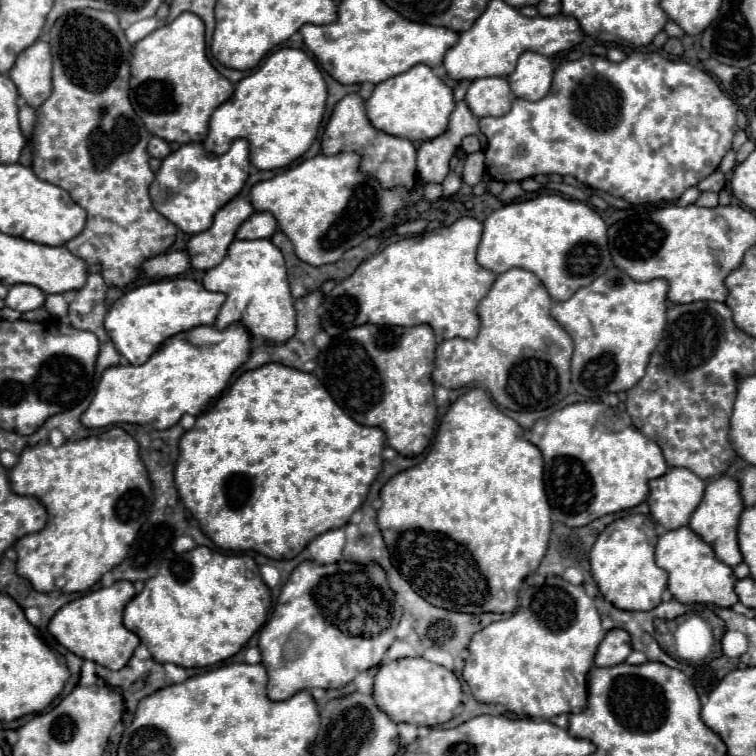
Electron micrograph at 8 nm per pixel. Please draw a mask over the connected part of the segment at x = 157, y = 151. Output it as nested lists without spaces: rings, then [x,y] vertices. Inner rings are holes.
[[[152,137],[150,143],[148,143],[148,153],[156,159],[164,159],[166,155],[170,155],[170,145],[164,141],[164,139],[158,139],[158,137]]]

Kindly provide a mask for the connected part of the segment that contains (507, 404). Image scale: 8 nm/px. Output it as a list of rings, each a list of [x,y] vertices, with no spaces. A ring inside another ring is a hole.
[[[514,267],[506,273],[500,273],[488,295],[478,305],[478,315],[482,321],[478,337],[448,339],[438,345],[432,373],[434,383],[448,389],[464,387],[468,383],[484,385],[500,407],[512,411],[540,411],[560,403],[570,393],[570,359],[574,353],[574,341],[566,329],[550,315],[552,305],[552,297],[532,271]]]

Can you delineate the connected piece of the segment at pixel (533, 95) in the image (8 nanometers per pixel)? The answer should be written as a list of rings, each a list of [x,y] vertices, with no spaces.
[[[526,51],[520,55],[514,73],[508,75],[508,83],[516,97],[538,101],[548,93],[552,75],[554,75],[554,63],[550,57]]]

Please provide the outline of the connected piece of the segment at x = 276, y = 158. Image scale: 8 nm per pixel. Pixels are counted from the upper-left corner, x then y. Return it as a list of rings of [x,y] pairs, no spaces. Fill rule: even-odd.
[[[292,47],[278,49],[254,73],[244,77],[234,95],[212,113],[204,149],[222,155],[234,139],[246,139],[250,143],[250,161],[258,169],[288,167],[316,139],[326,111],[326,95],[326,81],[310,55]]]

